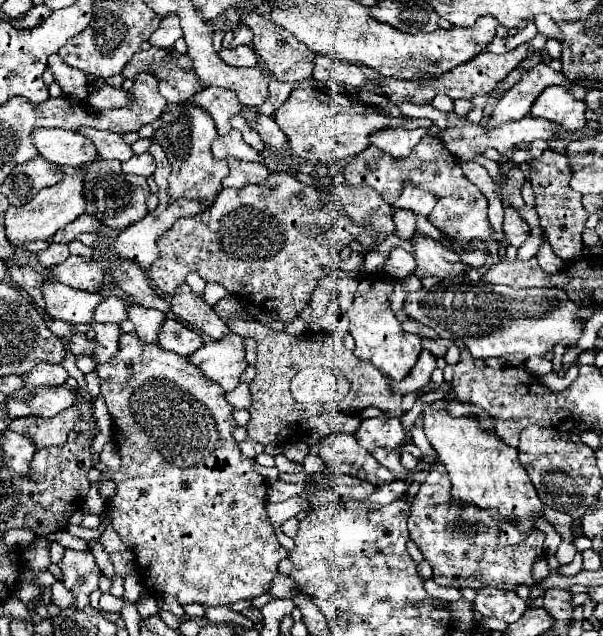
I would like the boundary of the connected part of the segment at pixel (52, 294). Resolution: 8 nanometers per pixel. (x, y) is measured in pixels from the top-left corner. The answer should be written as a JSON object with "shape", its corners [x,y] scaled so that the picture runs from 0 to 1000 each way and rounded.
{"shape":[[[76,440],[70,450],[76,491],[113,509],[153,509],[156,487],[172,472],[163,459],[123,456],[103,443]]]}

